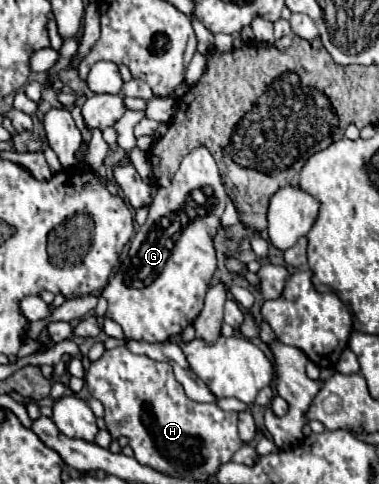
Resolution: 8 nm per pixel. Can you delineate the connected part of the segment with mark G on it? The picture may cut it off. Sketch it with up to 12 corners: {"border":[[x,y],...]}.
{"border":[[184,156],[102,292],[126,338],[202,312],[228,194]]}

